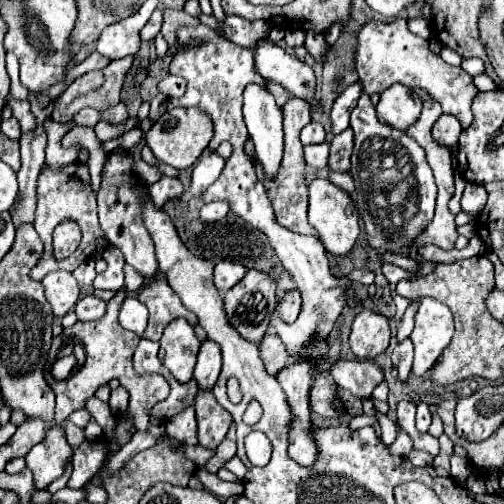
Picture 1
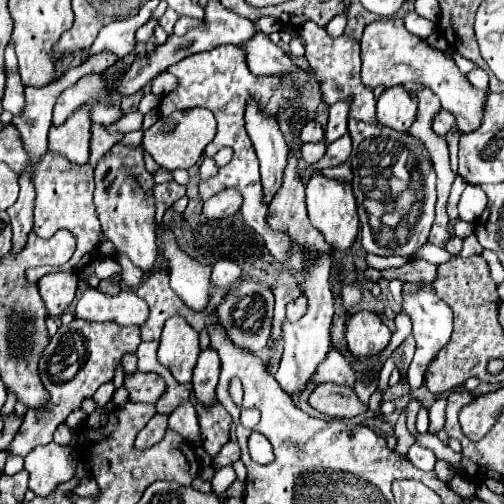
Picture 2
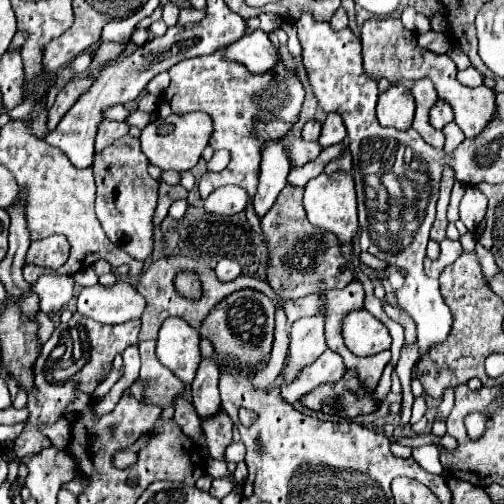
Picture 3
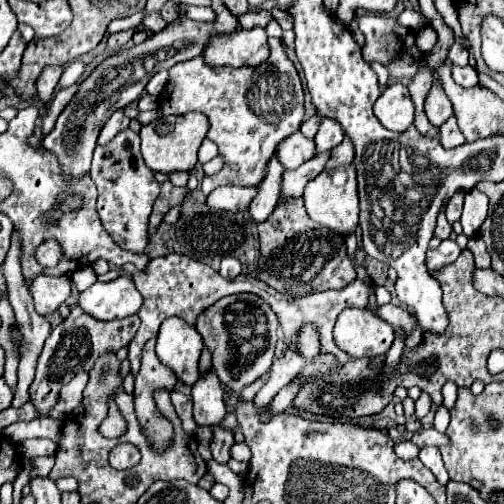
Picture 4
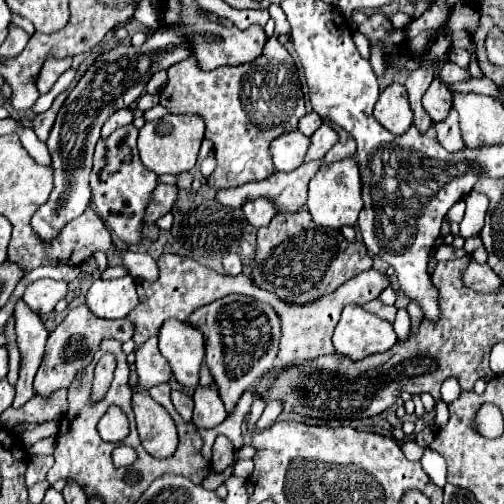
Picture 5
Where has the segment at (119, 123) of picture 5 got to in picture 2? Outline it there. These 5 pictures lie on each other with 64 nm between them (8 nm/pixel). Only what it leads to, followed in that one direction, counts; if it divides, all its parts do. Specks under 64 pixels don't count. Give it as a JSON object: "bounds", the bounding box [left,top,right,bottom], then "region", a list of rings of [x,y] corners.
{"bounds":[88,124,122,168],"region":[[[94,124],[92,126],[92,144],[90,144],[90,160],[88,164],[92,168],[96,168],[96,164],[100,162],[100,158],[122,138],[122,134],[108,134],[104,132],[102,124]]]}

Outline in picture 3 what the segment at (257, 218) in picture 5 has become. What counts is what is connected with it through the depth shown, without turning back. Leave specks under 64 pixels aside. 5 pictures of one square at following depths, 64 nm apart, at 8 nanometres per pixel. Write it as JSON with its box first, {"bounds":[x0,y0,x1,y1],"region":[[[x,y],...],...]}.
{"bounds":[254,140,290,216],"region":[[[282,140],[264,142],[262,164],[260,164],[260,184],[258,184],[258,194],[254,198],[254,208],[258,216],[264,216],[270,210],[276,196],[286,186],[288,172],[290,172],[290,160]]]}

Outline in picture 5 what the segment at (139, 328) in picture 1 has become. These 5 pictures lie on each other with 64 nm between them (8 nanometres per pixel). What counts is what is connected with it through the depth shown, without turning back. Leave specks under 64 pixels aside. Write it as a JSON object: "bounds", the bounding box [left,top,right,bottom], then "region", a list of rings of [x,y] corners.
{"bounds":[86,274,140,320],"region":[[[130,274],[116,280],[96,280],[86,292],[88,310],[106,320],[126,318],[136,304],[140,304],[140,298]]]}

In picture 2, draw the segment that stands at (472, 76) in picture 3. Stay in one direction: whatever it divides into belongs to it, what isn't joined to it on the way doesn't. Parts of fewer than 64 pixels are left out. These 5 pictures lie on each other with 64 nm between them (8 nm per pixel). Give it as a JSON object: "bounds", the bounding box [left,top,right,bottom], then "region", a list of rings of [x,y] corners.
{"bounds":[466,68,488,90],"region":[[[482,68],[472,70],[472,72],[466,74],[466,76],[468,76],[468,80],[470,80],[476,88],[480,88],[480,90],[488,90],[488,74],[486,74]]]}

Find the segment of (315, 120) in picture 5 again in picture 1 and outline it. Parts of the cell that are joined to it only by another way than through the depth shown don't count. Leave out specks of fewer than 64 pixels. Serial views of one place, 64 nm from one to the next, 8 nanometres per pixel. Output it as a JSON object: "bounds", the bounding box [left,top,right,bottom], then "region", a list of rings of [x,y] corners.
{"bounds":[300,122,326,146],"region":[[[310,122],[310,124],[304,126],[302,132],[300,132],[300,142],[302,142],[302,146],[322,144],[324,138],[326,138],[326,132],[324,132],[322,124],[318,124],[318,122]]]}

